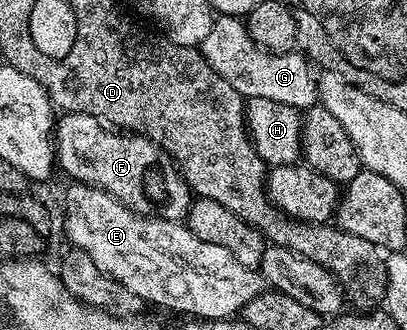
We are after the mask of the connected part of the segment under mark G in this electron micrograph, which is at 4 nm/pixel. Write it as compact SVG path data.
M215 16L212 31L208 31L207 37L202 40L200 52L212 71L228 79L243 98L272 99L272 103L284 103L299 111L319 104L318 83L311 62L298 51L268 53L259 49L242 17Z

